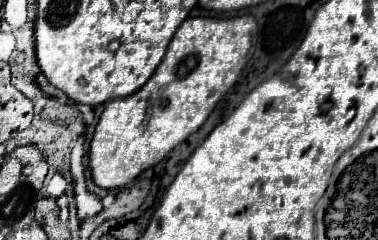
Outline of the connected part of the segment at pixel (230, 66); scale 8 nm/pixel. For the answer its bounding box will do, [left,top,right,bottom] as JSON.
[89,16,257,190]

